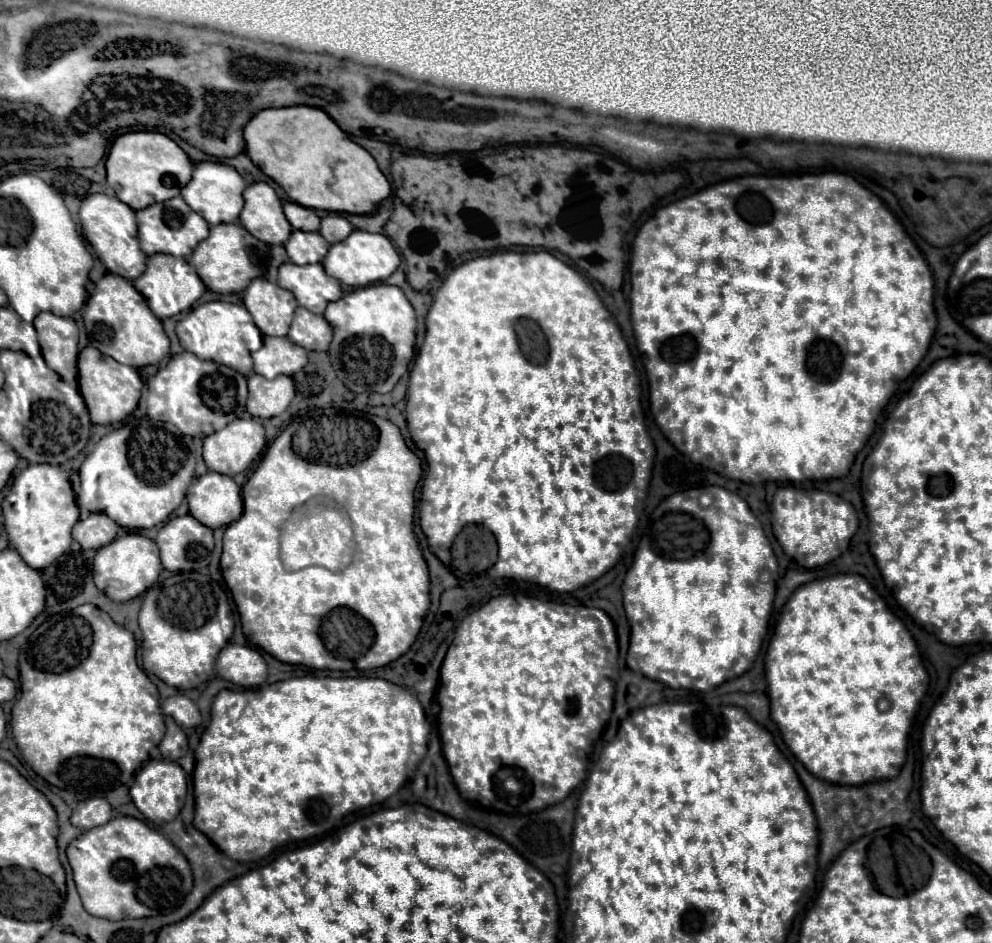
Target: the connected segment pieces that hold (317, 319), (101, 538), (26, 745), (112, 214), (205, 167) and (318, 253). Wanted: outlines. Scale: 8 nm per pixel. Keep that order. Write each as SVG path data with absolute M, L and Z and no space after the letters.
M297 307L287 337L307 351L327 351L331 343L331 325L325 317L315 315L305 307Z
M91 513L85 521L79 521L73 529L73 539L83 549L99 549L109 545L117 537L119 525L105 513Z
M81 605L51 615L33 631L19 655L21 697L11 711L11 733L23 759L47 783L85 797L101 797L127 783L141 763L149 759L149 751L159 745L165 735L159 693L153 681L139 669L135 651L133 633L117 625L95 605Z
M95 193L95 195L89 195L83 199L79 219L81 219L81 227L83 227L87 241L91 243L97 257L103 261L103 265L111 273L133 281L145 271L147 255L139 249L135 211L129 205L123 205L117 197L111 197L105 193Z
M203 161L195 165L191 181L181 189L181 197L187 201L187 205L191 205L191 209L201 213L201 217L209 225L239 223L239 215L243 211L243 197L241 197L243 189L245 189L245 181L233 167L225 163Z
M293 231L285 249L295 265L309 265L323 261L323 257L329 251L329 243L323 239L321 233Z

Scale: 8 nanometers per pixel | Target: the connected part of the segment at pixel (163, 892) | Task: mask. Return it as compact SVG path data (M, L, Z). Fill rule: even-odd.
M119 815L105 825L81 833L77 839L69 843L67 859L73 869L73 879L85 911L99 919L119 921L125 917L141 919L141 917L167 915L175 911L183 903L187 893L193 889L193 875L185 855L163 833L151 829L145 821L135 817Z

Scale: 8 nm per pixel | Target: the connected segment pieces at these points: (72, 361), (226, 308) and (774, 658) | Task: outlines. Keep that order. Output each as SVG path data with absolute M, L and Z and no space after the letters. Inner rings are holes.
M39 313L33 321L45 363L59 373L59 377L77 387L77 341L79 329L71 317L57 317L53 313Z
M209 301L193 307L179 323L177 323L177 337L185 351L195 353L197 357L239 369L239 373L249 375L253 369L253 357L247 349L245 337L243 337L243 325L251 323L251 315L245 307L225 301Z
M833 575L801 585L785 603L767 647L771 717L791 753L815 777L835 785L893 779L905 761L911 719L929 687L915 639L861 575Z

